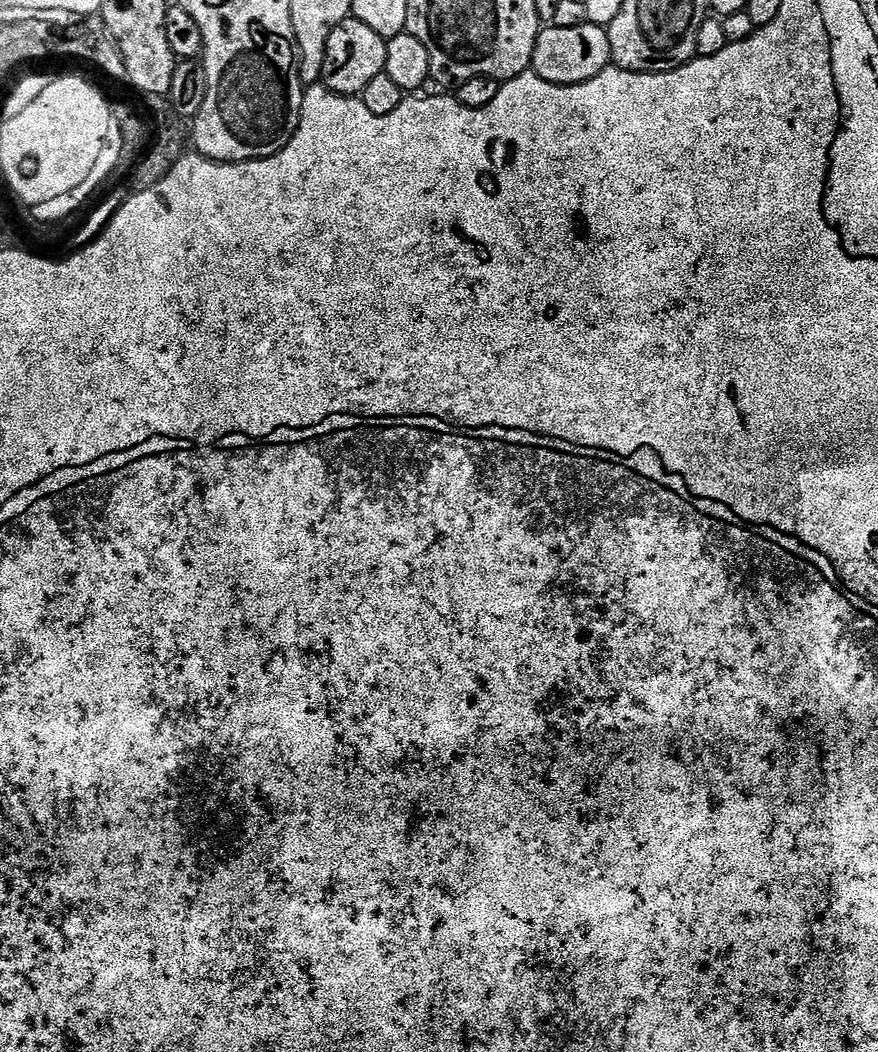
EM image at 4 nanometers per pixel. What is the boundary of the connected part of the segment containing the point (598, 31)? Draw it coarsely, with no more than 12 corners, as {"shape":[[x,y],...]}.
{"shape":[[541,27],[531,71],[581,84],[612,64],[607,27]]}

